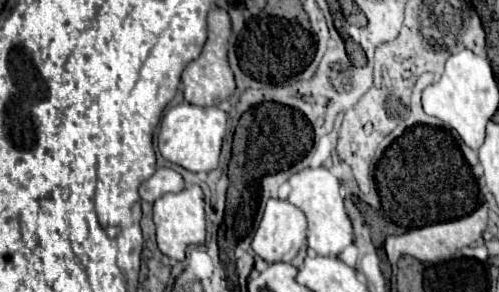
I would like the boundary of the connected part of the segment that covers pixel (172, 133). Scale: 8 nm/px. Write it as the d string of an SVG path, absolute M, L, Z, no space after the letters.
M179 103L163 115L159 137L157 137L159 151L167 161L181 165L193 173L213 171L219 163L225 129L227 129L225 111L221 111L217 107L197 107L191 103Z

